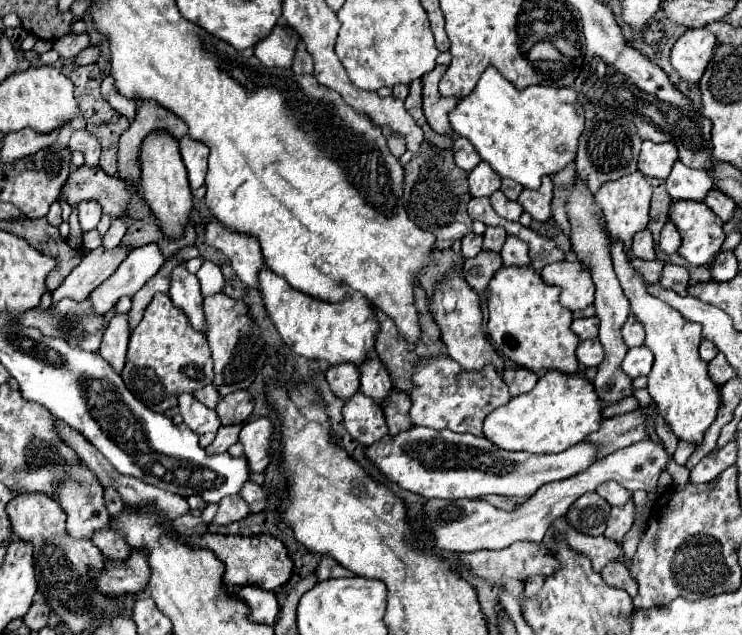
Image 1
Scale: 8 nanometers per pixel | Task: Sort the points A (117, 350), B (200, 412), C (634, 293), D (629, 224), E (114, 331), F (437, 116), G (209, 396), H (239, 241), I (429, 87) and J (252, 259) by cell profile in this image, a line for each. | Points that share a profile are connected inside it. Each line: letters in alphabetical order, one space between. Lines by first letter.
A E
B
C
D
F I
G
H J

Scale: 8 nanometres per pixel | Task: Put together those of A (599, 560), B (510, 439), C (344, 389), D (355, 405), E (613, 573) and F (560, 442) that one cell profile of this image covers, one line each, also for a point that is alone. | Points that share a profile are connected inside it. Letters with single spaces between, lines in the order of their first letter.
A
B F
C
D
E

